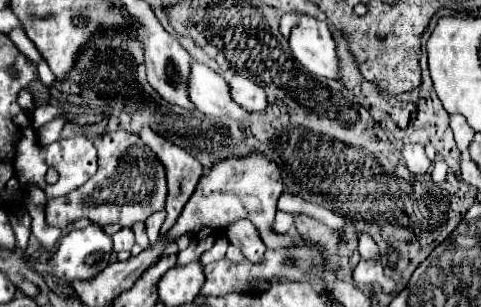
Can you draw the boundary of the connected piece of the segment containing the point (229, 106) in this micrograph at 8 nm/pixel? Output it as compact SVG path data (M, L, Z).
M194 62L190 70L190 100L194 100L204 116L230 116L244 120L252 114L232 100L228 82L218 72L198 62Z

